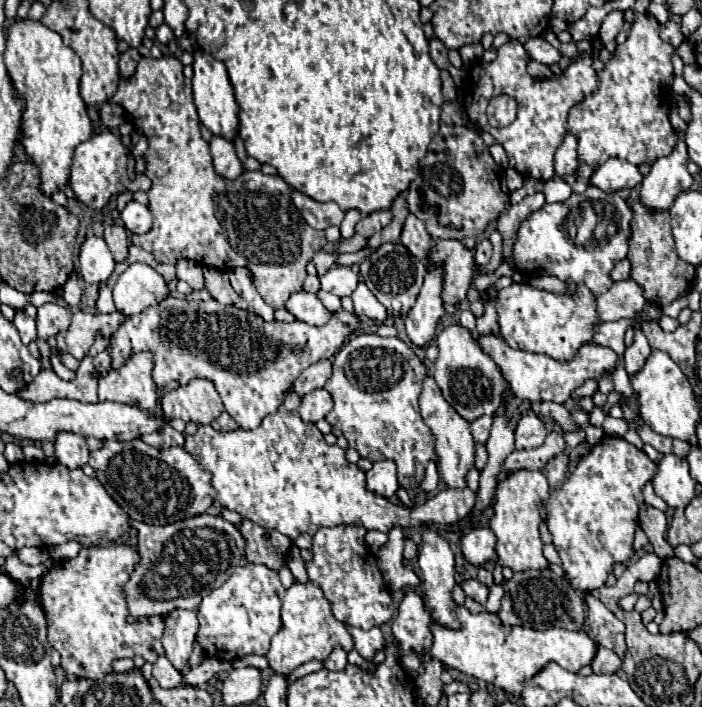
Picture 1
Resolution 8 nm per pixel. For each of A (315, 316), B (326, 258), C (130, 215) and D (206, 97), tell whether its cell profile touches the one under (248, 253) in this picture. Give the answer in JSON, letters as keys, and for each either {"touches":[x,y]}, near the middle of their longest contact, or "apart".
{"A":{"touches":[290,296]},"B":{"touches":[318,251]},"C":{"touches":[151,223]},"D":{"touches":[194,103]}}

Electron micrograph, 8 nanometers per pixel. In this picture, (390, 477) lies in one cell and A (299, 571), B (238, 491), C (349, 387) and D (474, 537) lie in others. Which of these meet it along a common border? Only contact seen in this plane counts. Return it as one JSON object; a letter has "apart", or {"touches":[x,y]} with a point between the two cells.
{"A":"apart","B":{"touches":[373,491]},"C":{"touches":[395,468]},"D":"apart"}

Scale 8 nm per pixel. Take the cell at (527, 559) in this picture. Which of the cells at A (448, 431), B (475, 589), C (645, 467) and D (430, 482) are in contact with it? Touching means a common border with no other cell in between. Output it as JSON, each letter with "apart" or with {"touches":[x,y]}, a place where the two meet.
{"A":"apart","B":"apart","C":{"touches":[543,504]},"D":"apart"}

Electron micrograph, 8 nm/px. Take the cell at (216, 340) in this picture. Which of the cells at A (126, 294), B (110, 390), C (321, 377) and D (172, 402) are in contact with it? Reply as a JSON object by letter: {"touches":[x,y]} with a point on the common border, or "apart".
{"A":{"touches":[148,307]},"B":{"touches":[152,366]},"C":{"touches":[307,367]},"D":{"touches":[214,387]}}

